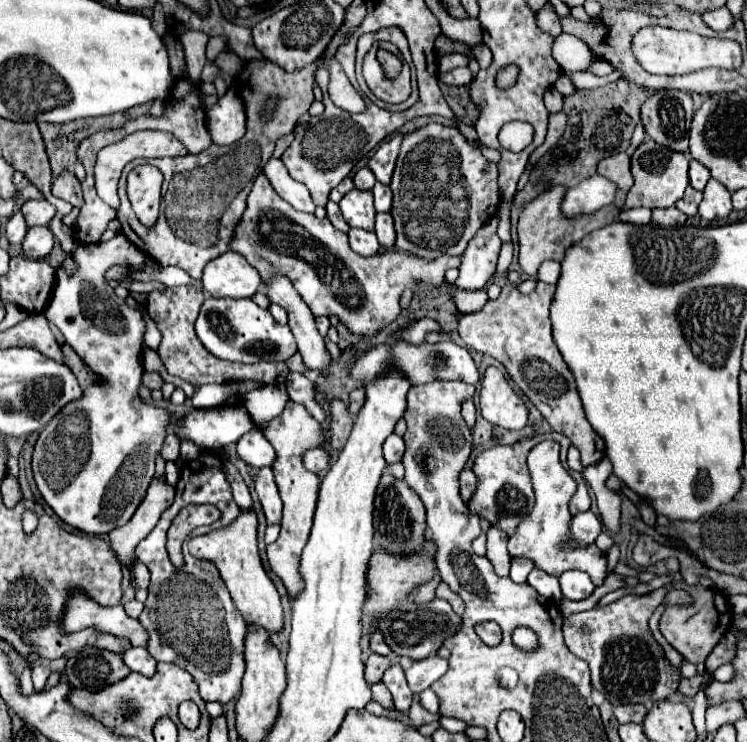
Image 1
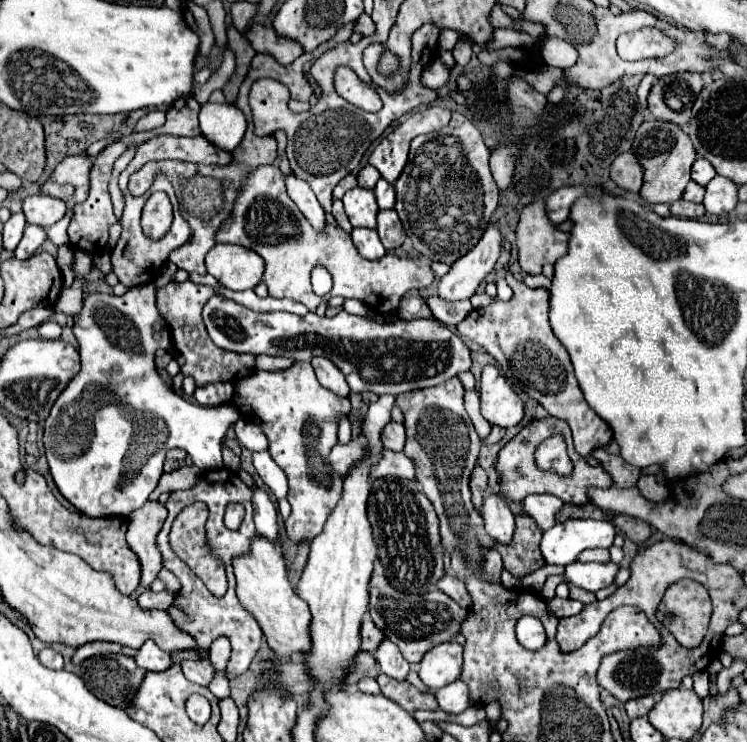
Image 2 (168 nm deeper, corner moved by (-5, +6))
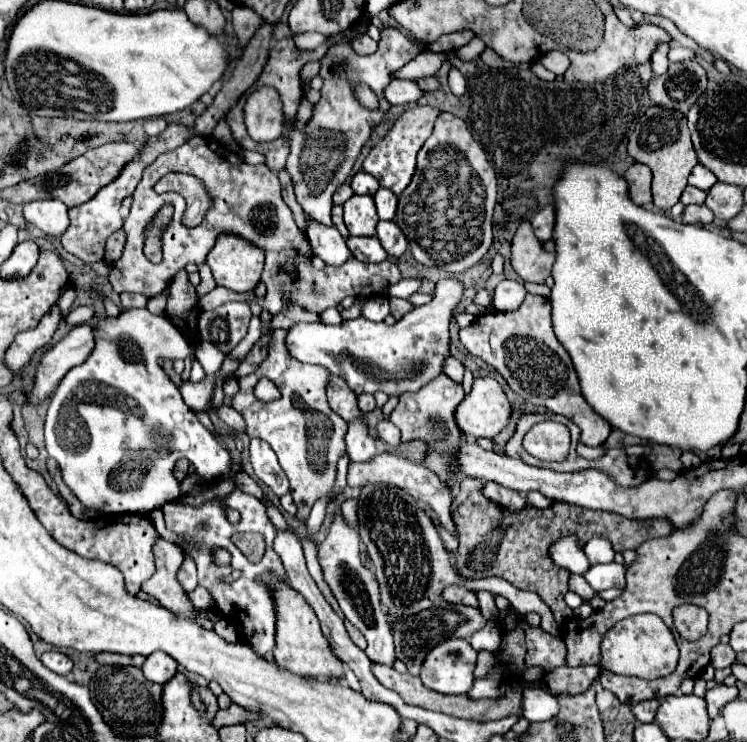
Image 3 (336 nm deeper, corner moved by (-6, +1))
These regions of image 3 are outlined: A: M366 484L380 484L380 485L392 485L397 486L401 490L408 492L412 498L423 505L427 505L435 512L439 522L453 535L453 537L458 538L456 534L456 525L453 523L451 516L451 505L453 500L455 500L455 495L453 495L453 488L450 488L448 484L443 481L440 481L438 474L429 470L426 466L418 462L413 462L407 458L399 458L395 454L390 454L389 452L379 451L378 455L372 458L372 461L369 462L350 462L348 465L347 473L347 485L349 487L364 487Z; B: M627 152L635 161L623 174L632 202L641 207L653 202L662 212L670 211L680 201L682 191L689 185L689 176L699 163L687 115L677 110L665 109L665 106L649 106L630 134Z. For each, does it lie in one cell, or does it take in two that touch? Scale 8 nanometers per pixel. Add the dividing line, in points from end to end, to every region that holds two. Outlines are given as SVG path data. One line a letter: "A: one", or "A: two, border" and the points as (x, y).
A: one
B: two, border (635, 162), (638, 161), (645, 164), (651, 172), (650, 193), (653, 201)

